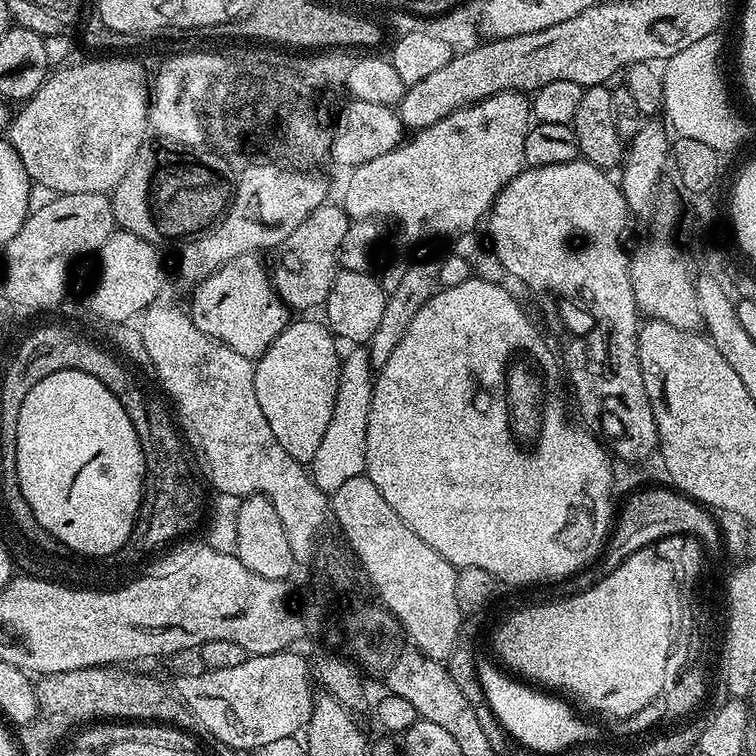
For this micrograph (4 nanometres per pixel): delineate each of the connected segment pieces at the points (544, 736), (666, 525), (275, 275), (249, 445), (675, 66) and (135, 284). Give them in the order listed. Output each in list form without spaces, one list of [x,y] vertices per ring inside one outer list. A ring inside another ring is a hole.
[[[477,659],[477,676],[481,680],[486,703],[492,708],[501,729],[507,735],[509,732],[518,743],[525,744],[526,747],[533,748],[536,752],[564,752],[567,748],[574,747],[575,744],[588,744],[595,738],[595,726],[587,724],[571,708],[571,706],[573,707],[571,703],[563,704],[562,701],[555,700],[555,698],[560,699],[555,695],[545,694],[543,691],[513,678],[507,671],[498,667],[495,659],[492,660]]]
[[[665,486],[666,488],[640,488],[633,491],[624,501],[625,504],[615,519],[610,537],[606,542],[604,556],[608,566],[616,567],[638,549],[655,545],[660,538],[668,536],[691,536],[698,539],[707,556],[716,555],[722,548],[720,530],[714,517],[702,504],[689,496]]]
[[[326,202],[318,206],[286,238],[286,242],[278,249],[280,264],[284,268],[272,268],[270,279],[276,293],[281,300],[288,305],[289,309],[316,308],[319,309],[330,294],[330,286],[334,286],[334,278],[338,271],[338,257],[344,247],[344,239],[348,233],[349,219],[339,203]]]
[[[183,307],[177,311],[168,308],[155,308],[149,312],[145,321],[145,343],[148,343],[156,365],[159,365],[160,377],[175,398],[180,398],[177,404],[182,404],[178,413],[183,423],[190,423],[192,430],[199,432],[204,447],[207,448],[208,459],[212,464],[206,469],[206,476],[212,479],[217,493],[234,494],[241,498],[245,496],[266,496],[271,500],[278,518],[282,518],[282,530],[290,541],[292,557],[297,565],[307,565],[312,557],[316,537],[321,535],[324,519],[330,516],[330,496],[323,492],[317,484],[313,484],[309,469],[298,463],[282,445],[274,438],[274,430],[270,430],[270,422],[266,422],[266,414],[262,414],[262,406],[258,406],[258,394],[254,390],[253,361],[247,360],[242,354],[230,350],[220,340],[210,338],[194,326],[191,315]]]
[[[720,32],[706,34],[706,38],[686,46],[686,50],[678,50],[678,54],[671,56],[663,65],[662,112],[676,136],[695,138],[714,151],[727,154],[739,146],[740,139],[744,136],[744,124],[740,121],[739,114],[732,109],[728,92],[724,89],[724,76],[720,73],[720,51],[724,44],[720,38]]]
[[[113,231],[112,236],[100,248],[104,255],[104,269],[103,280],[100,281],[99,291],[93,300],[97,312],[111,320],[121,320],[156,296],[162,288],[161,277],[166,273],[164,260],[156,248],[159,247],[153,241],[138,238],[138,234]]]

